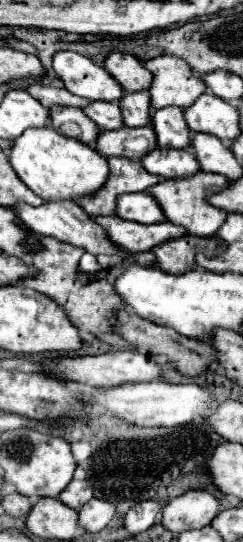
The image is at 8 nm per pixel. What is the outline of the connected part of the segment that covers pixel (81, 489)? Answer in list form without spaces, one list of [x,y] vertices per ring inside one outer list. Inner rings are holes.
[[[72,480],[68,484],[68,488],[64,488],[64,492],[60,492],[58,500],[74,510],[80,510],[80,506],[84,506],[88,500],[92,498],[92,488],[88,486],[86,480]]]

